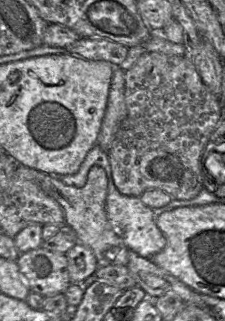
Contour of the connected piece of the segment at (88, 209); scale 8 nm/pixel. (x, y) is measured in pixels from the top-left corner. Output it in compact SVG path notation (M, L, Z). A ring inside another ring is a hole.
M92 166L90 168L83 188L66 185L56 175L44 172L37 172L37 183L45 193L60 204L65 214L65 223L74 230L78 241L92 250L99 266L127 266L129 249L107 217L105 204L108 183L102 167Z

